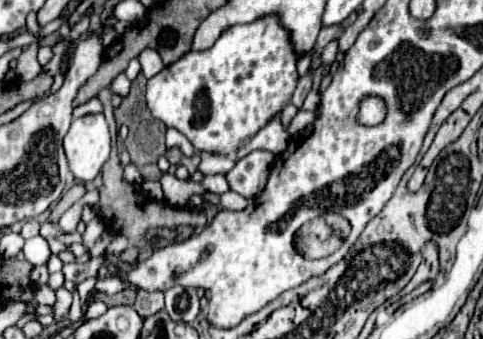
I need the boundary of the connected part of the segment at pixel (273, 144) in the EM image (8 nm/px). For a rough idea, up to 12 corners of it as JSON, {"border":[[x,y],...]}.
{"border":[[274,117],[244,145],[238,157],[254,149],[280,155],[288,147],[290,135]]}

